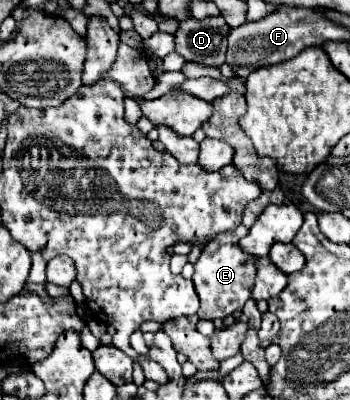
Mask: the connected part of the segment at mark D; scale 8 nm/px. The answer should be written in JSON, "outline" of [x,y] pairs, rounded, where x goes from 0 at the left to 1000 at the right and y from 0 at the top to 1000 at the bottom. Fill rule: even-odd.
{"outline":[[[634,40],[526,50],[503,80],[503,130],[537,155],[634,165],[646,155],[657,65]]]}

